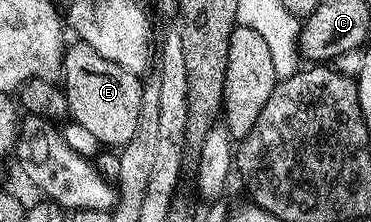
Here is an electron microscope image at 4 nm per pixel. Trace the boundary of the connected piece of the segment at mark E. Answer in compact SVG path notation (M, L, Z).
M76 44L66 48L59 74L69 108L68 116L79 123L79 127L91 131L102 146L126 145L131 135L135 135L135 127L139 127L142 82L137 82L140 81L138 74L119 67L119 63L111 63L111 59L103 59L103 55L90 45Z

